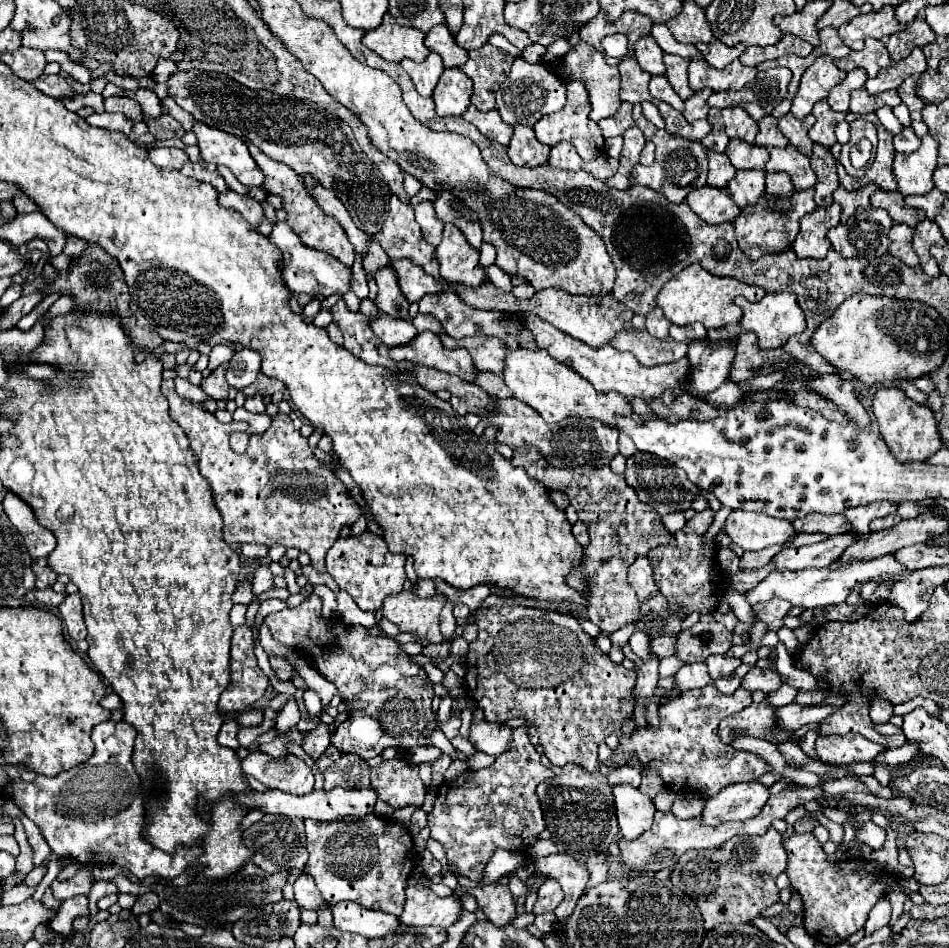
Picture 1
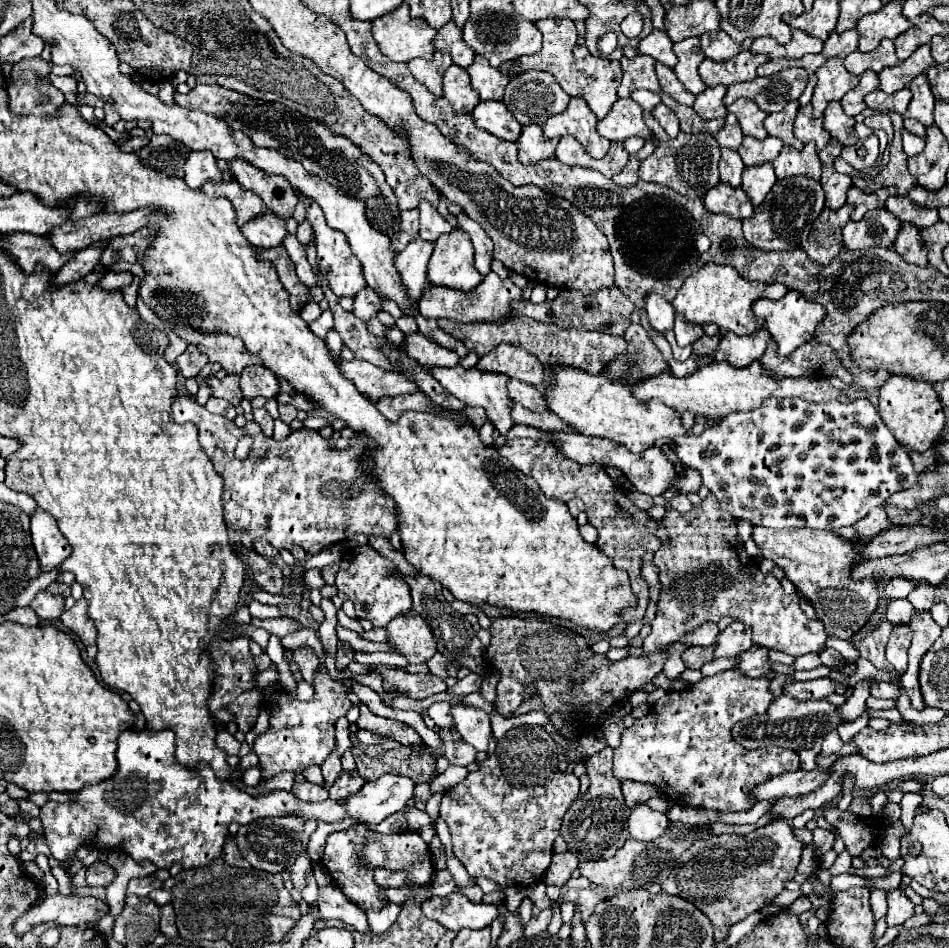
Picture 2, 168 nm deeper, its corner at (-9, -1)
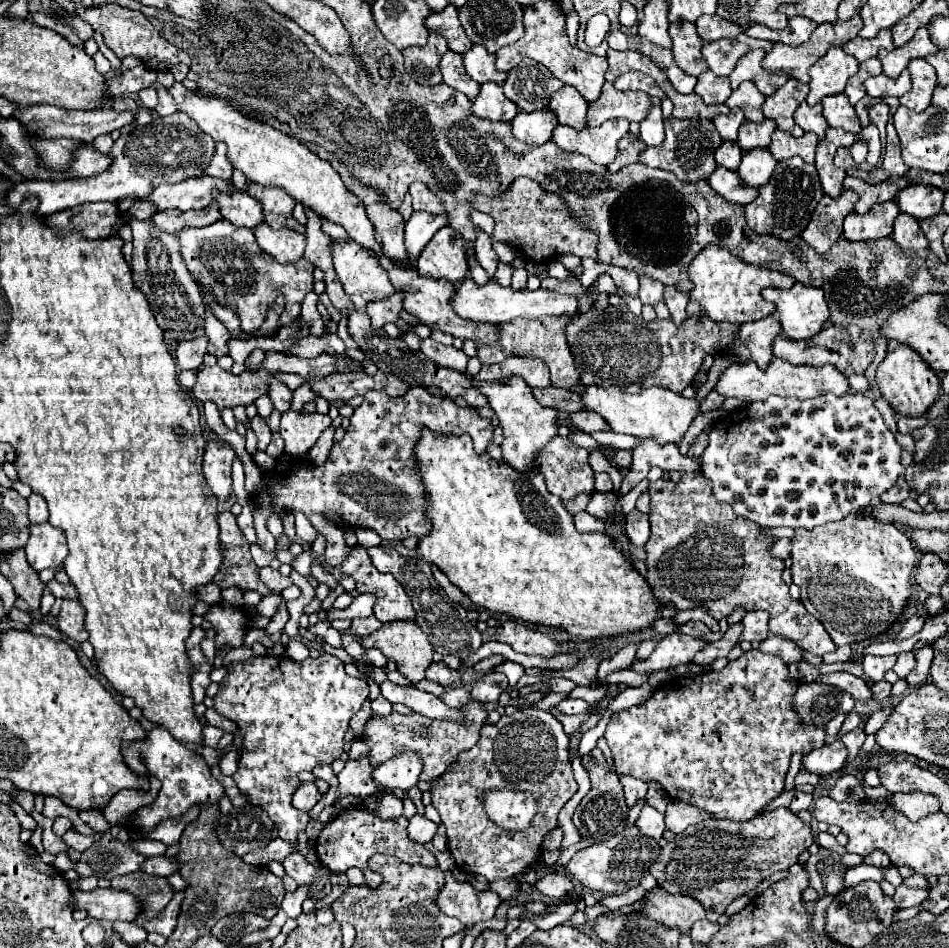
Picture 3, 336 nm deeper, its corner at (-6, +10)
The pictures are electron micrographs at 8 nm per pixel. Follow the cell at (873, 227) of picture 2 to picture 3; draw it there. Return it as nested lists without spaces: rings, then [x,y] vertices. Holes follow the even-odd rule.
[[[885,201],[873,205],[873,209],[865,215],[851,213],[845,217],[843,235],[849,241],[869,241],[887,237],[893,231],[893,221],[899,215],[899,207],[895,201]]]

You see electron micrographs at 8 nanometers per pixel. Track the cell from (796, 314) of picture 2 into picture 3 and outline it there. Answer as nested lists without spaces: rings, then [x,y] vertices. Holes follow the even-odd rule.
[[[795,283],[791,289],[763,289],[763,295],[767,301],[777,305],[783,333],[795,341],[807,341],[815,337],[831,315],[825,293],[817,287]]]

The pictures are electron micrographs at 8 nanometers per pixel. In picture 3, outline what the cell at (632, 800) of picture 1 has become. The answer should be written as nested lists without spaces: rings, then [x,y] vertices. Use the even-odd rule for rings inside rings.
[[[643,805],[641,815],[639,815],[639,819],[637,819],[635,825],[637,825],[637,829],[639,829],[643,835],[659,841],[661,835],[663,835],[663,831],[665,831],[665,815],[659,813],[659,811],[657,811],[655,807],[651,807],[651,805]]]

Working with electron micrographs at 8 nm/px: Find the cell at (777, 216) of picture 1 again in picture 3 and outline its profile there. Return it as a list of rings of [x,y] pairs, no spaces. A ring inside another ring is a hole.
[[[791,157],[787,161],[777,163],[769,183],[759,187],[757,199],[745,205],[745,217],[751,229],[761,235],[791,239],[805,229],[821,197],[823,197],[823,189],[821,189],[821,181],[819,181],[815,165],[805,163],[801,157]]]

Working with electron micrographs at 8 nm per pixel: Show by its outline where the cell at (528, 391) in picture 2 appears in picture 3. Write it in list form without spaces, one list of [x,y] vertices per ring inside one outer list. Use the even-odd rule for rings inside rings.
[[[547,387],[547,389],[533,389],[535,399],[543,405],[543,407],[553,407],[557,411],[563,413],[575,413],[585,409],[579,395],[571,393],[567,389],[559,389],[559,387]]]

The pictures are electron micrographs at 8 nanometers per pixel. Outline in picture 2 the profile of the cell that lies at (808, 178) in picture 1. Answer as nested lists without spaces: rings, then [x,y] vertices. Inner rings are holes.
[[[812,142],[804,144],[802,150],[784,146],[778,158],[772,162],[772,166],[778,180],[788,178],[788,176],[806,176],[806,178],[820,180],[820,170],[822,170],[822,162]]]

